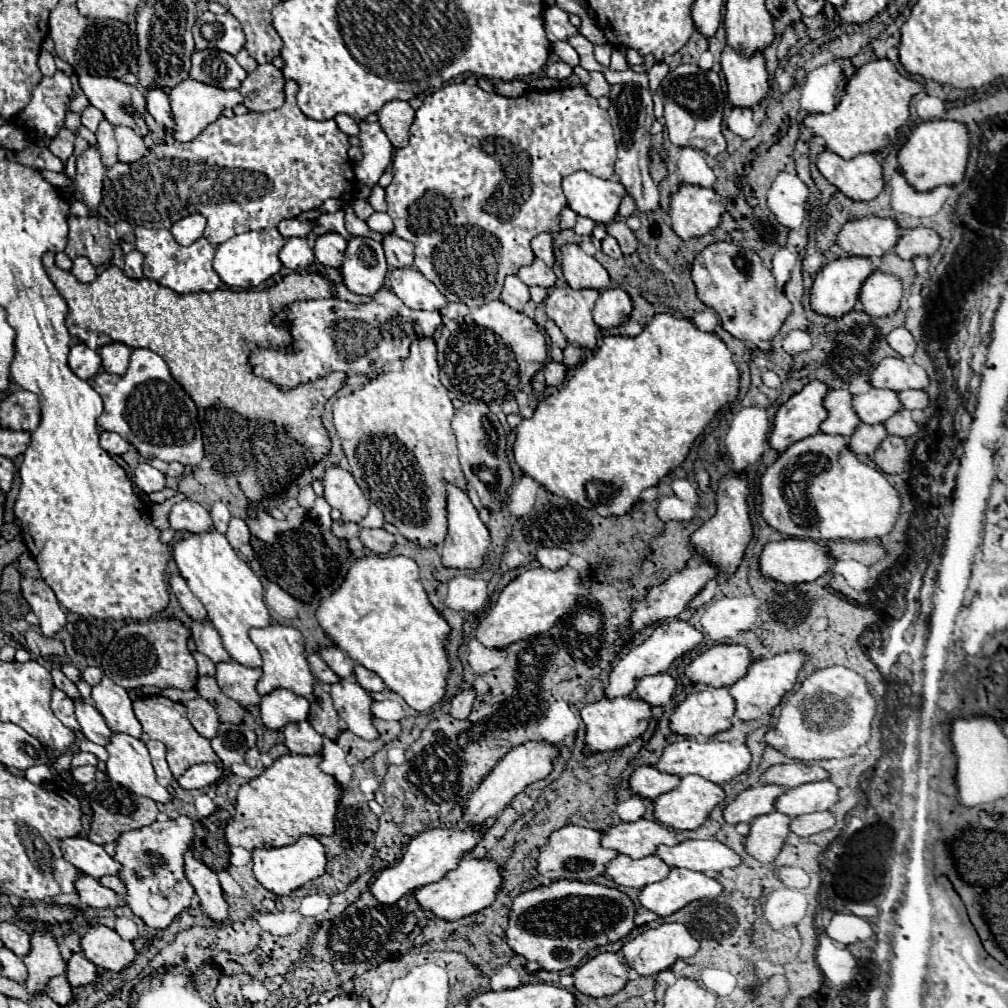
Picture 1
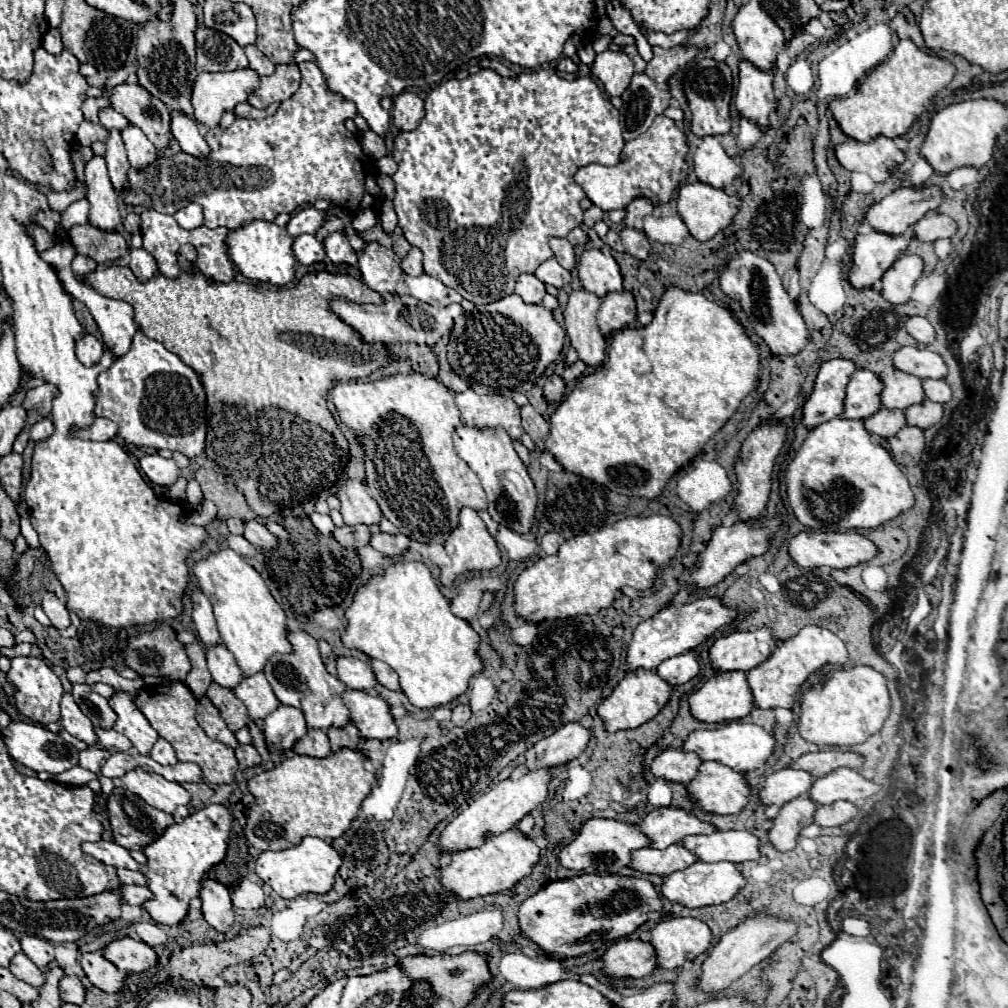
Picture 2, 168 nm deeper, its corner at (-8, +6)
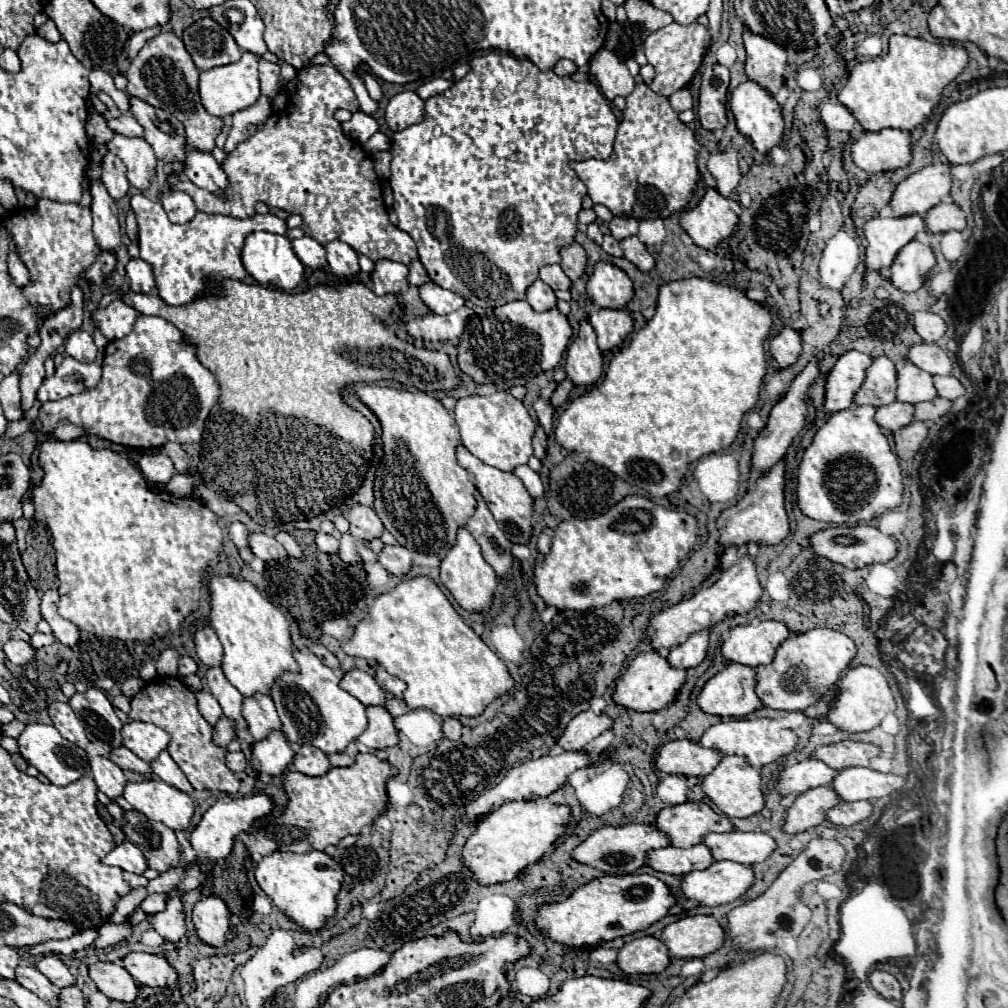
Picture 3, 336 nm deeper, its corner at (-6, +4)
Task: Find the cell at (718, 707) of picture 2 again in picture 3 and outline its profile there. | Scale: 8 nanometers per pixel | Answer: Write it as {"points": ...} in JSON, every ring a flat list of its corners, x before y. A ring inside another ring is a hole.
{"points":[[727,664,703,686,697,704,705,714,745,718,763,706,755,694,755,670,743,664]]}

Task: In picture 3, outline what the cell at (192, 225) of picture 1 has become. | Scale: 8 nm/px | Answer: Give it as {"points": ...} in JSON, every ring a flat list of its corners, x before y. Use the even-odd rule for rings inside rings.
{"points":[[185,192,161,194,161,202,169,220,175,224,187,224,197,214,195,202]]}

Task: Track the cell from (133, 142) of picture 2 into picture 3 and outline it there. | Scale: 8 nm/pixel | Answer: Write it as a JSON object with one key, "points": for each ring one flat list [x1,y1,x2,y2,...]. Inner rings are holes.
{"points":[[115,134,107,142,107,148,125,162,129,184,143,192,155,176,157,164,155,152,145,142,145,138,127,138,123,134]]}

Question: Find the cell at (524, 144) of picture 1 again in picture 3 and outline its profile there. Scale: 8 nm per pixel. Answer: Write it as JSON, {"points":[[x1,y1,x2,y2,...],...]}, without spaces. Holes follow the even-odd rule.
{"points":[[489,52,485,56,479,56,471,62,471,72,455,82,449,90,425,100,425,118,419,124,413,124,401,132,393,134,391,142,391,190,395,196,395,214,399,218,399,230,407,232,419,250,419,260,425,266,431,282,435,282,441,288,447,288,455,294,459,294,465,300,481,300,473,302,479,308,495,308,503,306,513,300,523,300,525,290,531,282,539,278,539,268,547,264,559,264,559,248,573,242,577,232,577,214,581,210,581,200,587,194,587,188,583,182,579,182,579,176,569,170,571,160,589,160,589,158,609,158,615,134,617,134,617,118,611,110,611,102,601,94,601,90,593,82,573,82,569,76,557,76,553,70,539,70,529,60,517,60,509,54,497,54]]}

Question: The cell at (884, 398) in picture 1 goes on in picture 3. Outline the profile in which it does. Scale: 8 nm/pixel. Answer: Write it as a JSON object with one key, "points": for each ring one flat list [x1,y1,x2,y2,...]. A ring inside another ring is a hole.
{"points":[[909,360,903,364,895,364,897,368,897,400,907,404,917,404,925,400,933,400,937,390,933,386,931,374,919,370]]}

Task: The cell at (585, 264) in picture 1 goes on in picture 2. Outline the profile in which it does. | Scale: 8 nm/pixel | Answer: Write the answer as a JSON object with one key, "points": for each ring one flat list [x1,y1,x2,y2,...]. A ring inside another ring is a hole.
{"points":[[585,250,579,258,579,280,585,290,603,298,609,292,623,290,623,276,613,256,605,256,601,250]]}

